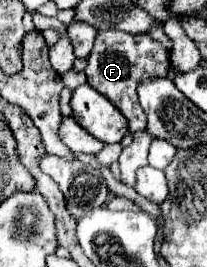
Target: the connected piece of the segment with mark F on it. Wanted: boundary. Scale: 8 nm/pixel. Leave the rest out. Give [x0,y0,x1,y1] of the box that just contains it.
[84,30,170,132]

